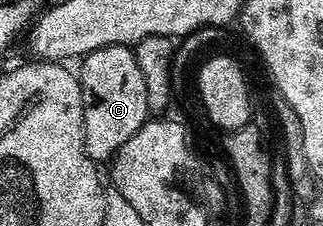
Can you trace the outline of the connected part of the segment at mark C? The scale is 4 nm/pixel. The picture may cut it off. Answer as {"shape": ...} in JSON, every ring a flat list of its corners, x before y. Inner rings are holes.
{"shape":[[129,46,101,47,88,53,81,60,82,71,77,72,78,84,82,90,84,101,84,145,86,152,95,161,113,160,114,154,122,148,124,141,132,137,151,118,152,112,148,105,148,89,144,89,144,77,140,73,140,65,136,65,136,57]]}

